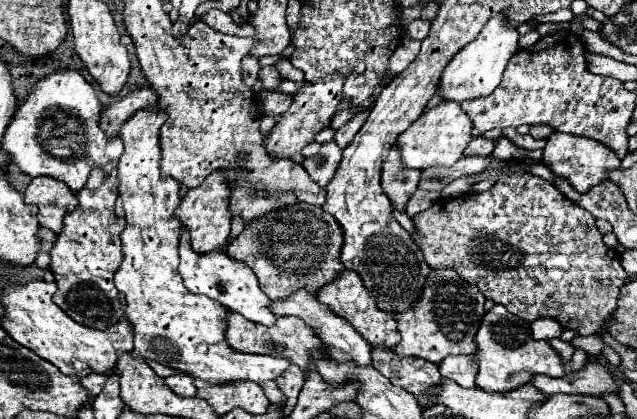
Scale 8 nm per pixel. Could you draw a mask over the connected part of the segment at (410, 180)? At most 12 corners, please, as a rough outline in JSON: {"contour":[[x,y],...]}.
{"contour":[[393,149],[381,165],[381,187],[405,211],[421,171],[407,169]]}

